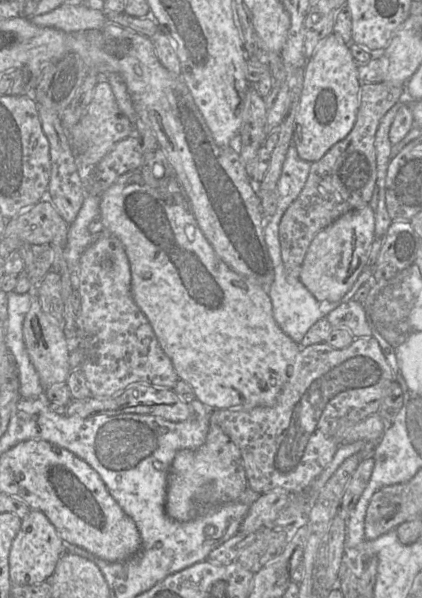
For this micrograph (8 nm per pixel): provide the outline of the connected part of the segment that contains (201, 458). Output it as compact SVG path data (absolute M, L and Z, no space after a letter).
M210 423L203 445L176 453L168 473L165 512L175 521L192 521L238 500L247 488L240 450L218 425Z

